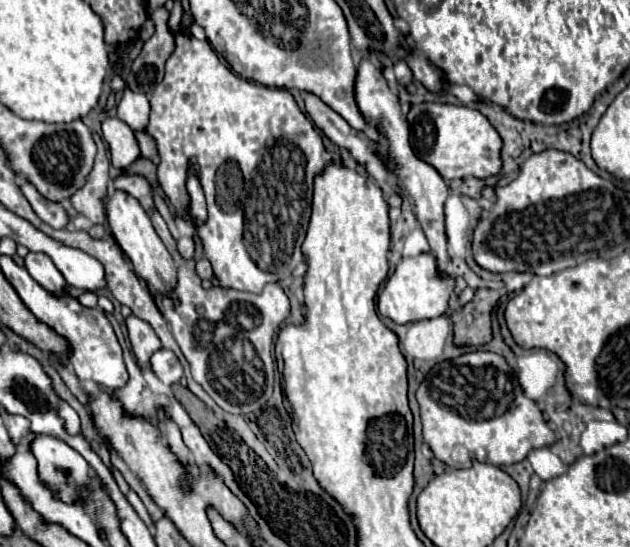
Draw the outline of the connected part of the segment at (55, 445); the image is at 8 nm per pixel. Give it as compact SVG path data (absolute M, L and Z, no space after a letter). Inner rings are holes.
M41 435L31 443L31 453L39 461L41 481L47 483L51 489L55 489L65 503L73 503L79 497L85 499L89 495L89 491L87 491L87 485L91 483L89 463L73 447L69 447L65 441L61 441L59 437L53 437L53 435Z

